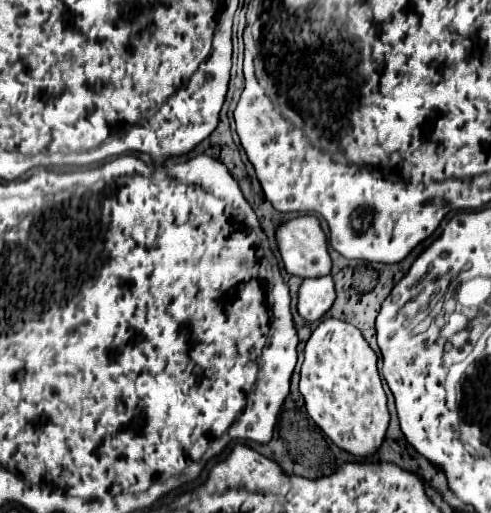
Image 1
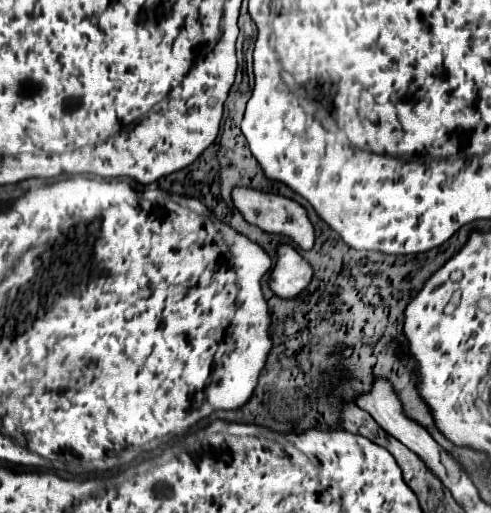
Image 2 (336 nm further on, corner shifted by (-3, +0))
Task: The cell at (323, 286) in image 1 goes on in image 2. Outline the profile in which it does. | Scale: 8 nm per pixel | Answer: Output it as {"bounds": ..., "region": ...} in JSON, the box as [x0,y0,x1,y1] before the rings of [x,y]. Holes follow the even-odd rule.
{"bounds":[268,243,312,299],"region":[[[280,243],[276,247],[276,265],[270,271],[268,285],[270,289],[282,297],[282,299],[292,299],[298,293],[302,293],[312,277],[312,267],[304,257],[296,253],[294,247]]]}

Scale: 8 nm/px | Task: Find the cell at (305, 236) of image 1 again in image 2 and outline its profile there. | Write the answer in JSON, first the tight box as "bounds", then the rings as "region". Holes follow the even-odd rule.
{"bounds":[232,187,314,249],"region":[[[234,187],[232,189],[232,203],[234,207],[244,215],[244,219],[256,227],[260,227],[262,231],[268,233],[282,233],[292,237],[292,241],[300,247],[300,249],[312,249],[314,245],[314,227],[306,215],[306,209],[292,201],[286,199],[282,195],[274,195],[274,193],[264,193],[258,189],[250,189],[250,187]]]}

